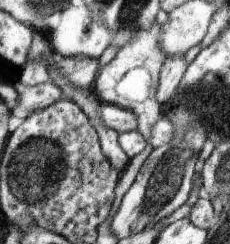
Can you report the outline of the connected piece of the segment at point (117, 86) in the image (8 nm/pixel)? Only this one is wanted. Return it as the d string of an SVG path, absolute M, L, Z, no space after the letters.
M155 21L148 30L138 30L134 38L118 50L112 61L98 71L98 76L92 86L101 102L128 108L138 116L137 131L144 136L148 146L140 156L134 157L132 164L144 164L150 152L154 150L154 146L150 146L150 132L164 113L164 107L156 96L159 87L159 72L166 58L160 50L160 28L162 26Z

